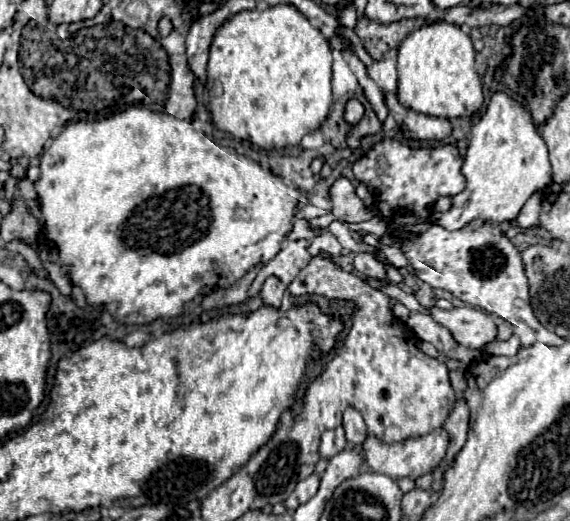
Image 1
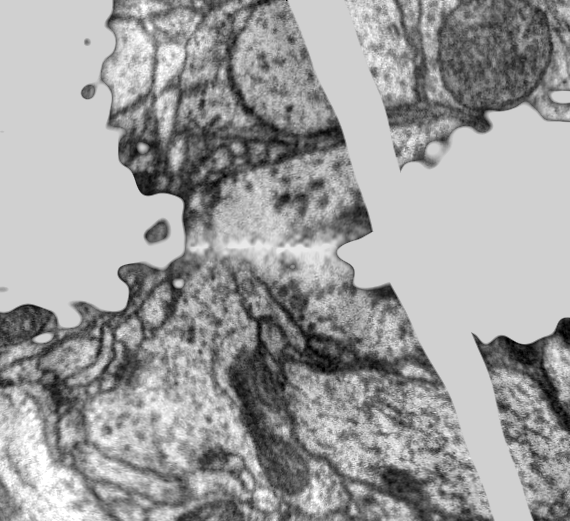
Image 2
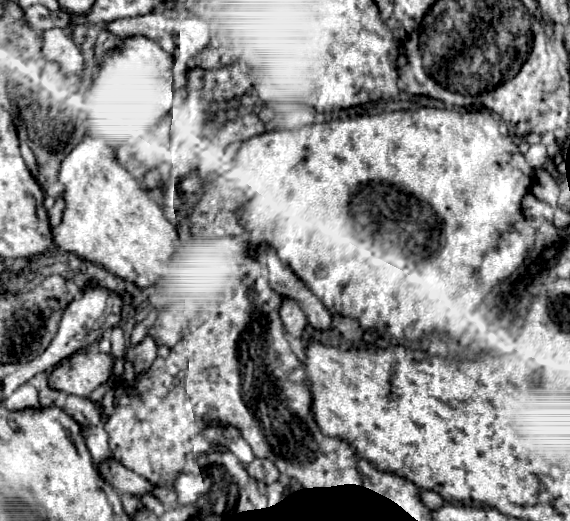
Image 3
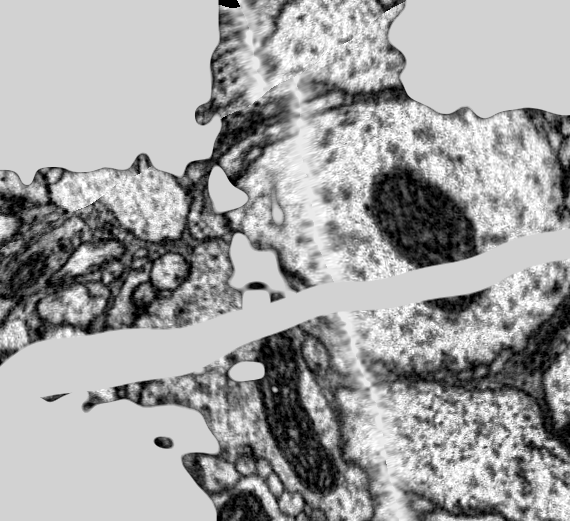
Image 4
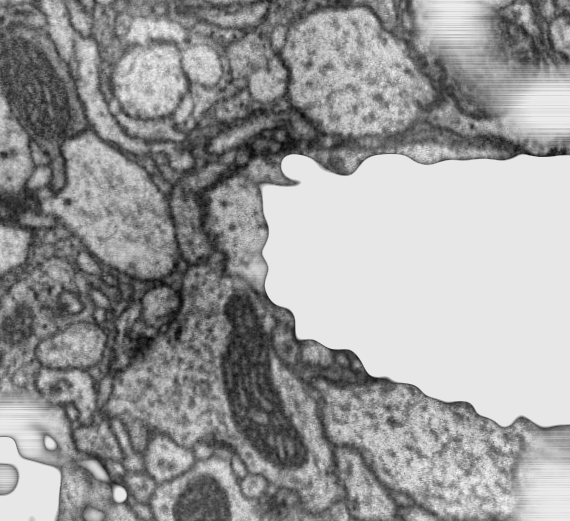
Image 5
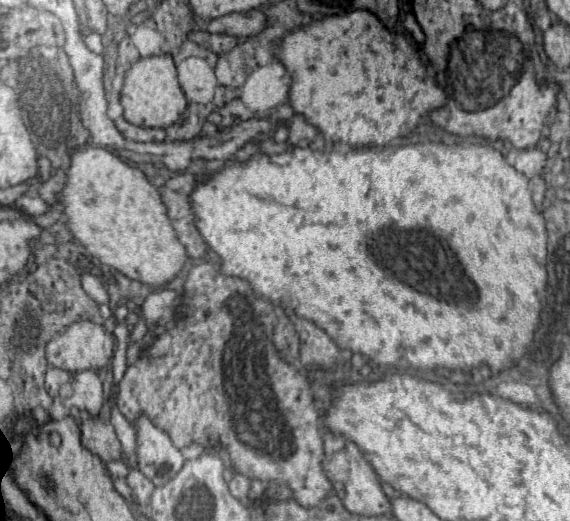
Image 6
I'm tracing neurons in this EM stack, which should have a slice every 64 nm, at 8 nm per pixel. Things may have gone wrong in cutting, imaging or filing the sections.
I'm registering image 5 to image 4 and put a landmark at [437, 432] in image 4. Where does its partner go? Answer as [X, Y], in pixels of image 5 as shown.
[425, 433]

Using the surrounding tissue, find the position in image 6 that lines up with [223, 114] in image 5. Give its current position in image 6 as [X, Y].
[218, 121]

